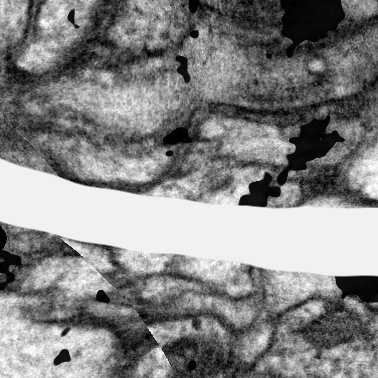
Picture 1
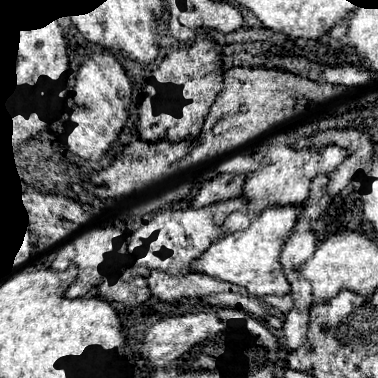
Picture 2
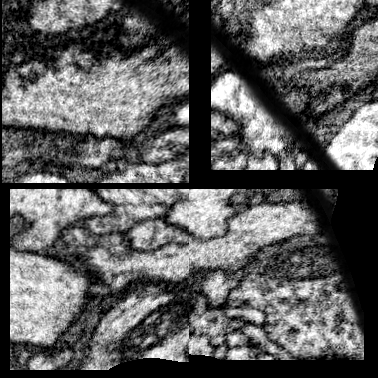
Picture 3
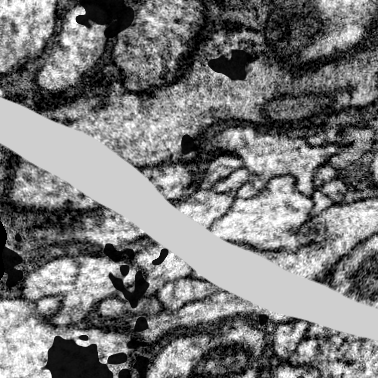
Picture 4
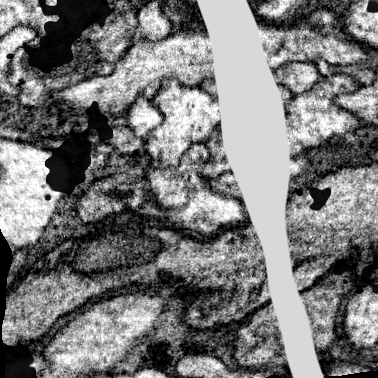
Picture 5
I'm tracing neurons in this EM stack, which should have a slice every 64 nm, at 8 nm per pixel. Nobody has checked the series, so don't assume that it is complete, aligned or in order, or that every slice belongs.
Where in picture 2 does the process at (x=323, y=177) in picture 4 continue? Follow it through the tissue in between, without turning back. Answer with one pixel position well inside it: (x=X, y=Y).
(x=317, y=201)

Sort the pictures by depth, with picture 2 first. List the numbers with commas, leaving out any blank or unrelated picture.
2, 1, 4, 3, 5

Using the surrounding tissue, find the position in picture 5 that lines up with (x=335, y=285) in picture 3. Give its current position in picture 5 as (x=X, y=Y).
(x=30, y=35)

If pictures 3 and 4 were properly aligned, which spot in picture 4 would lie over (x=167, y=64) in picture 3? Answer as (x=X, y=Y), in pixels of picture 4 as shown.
(x=172, y=99)

